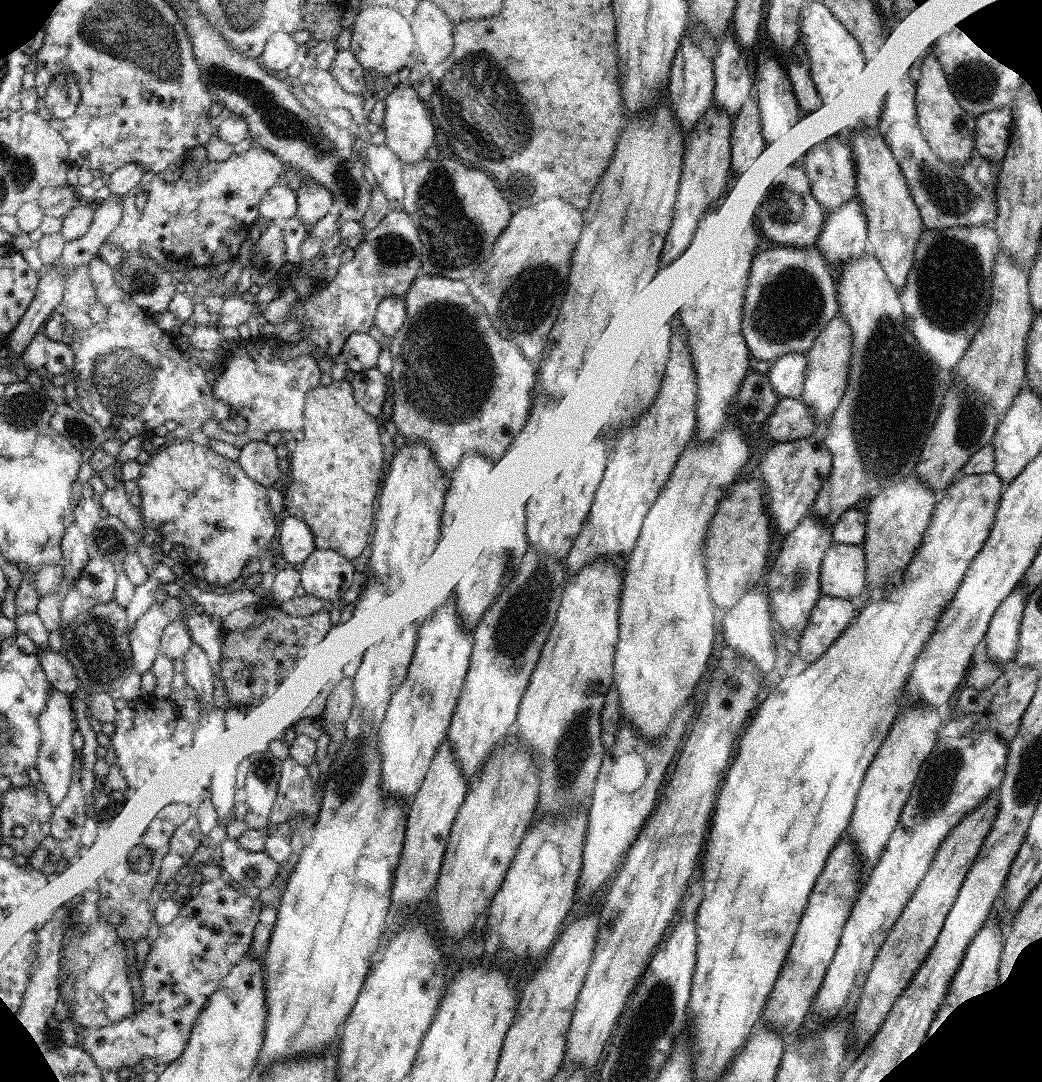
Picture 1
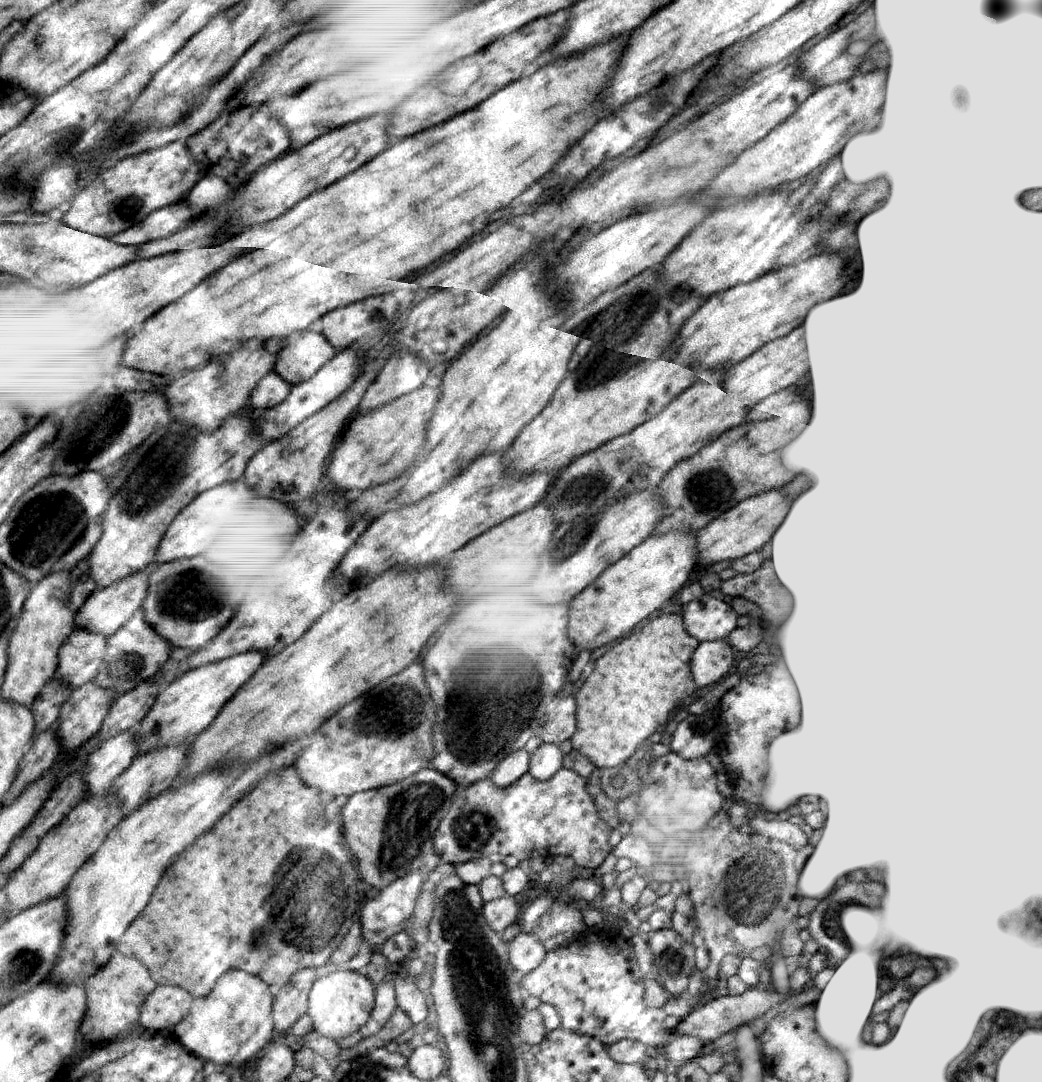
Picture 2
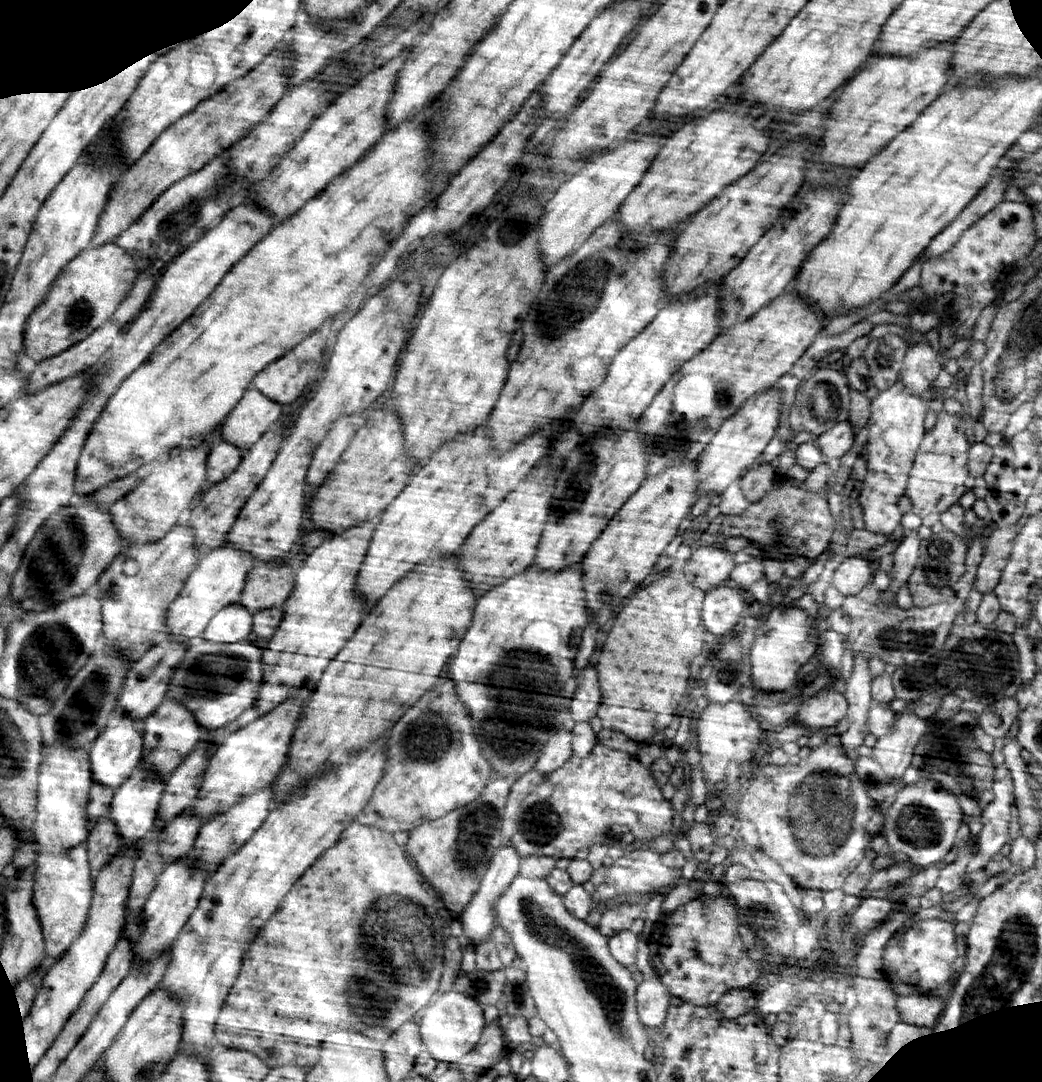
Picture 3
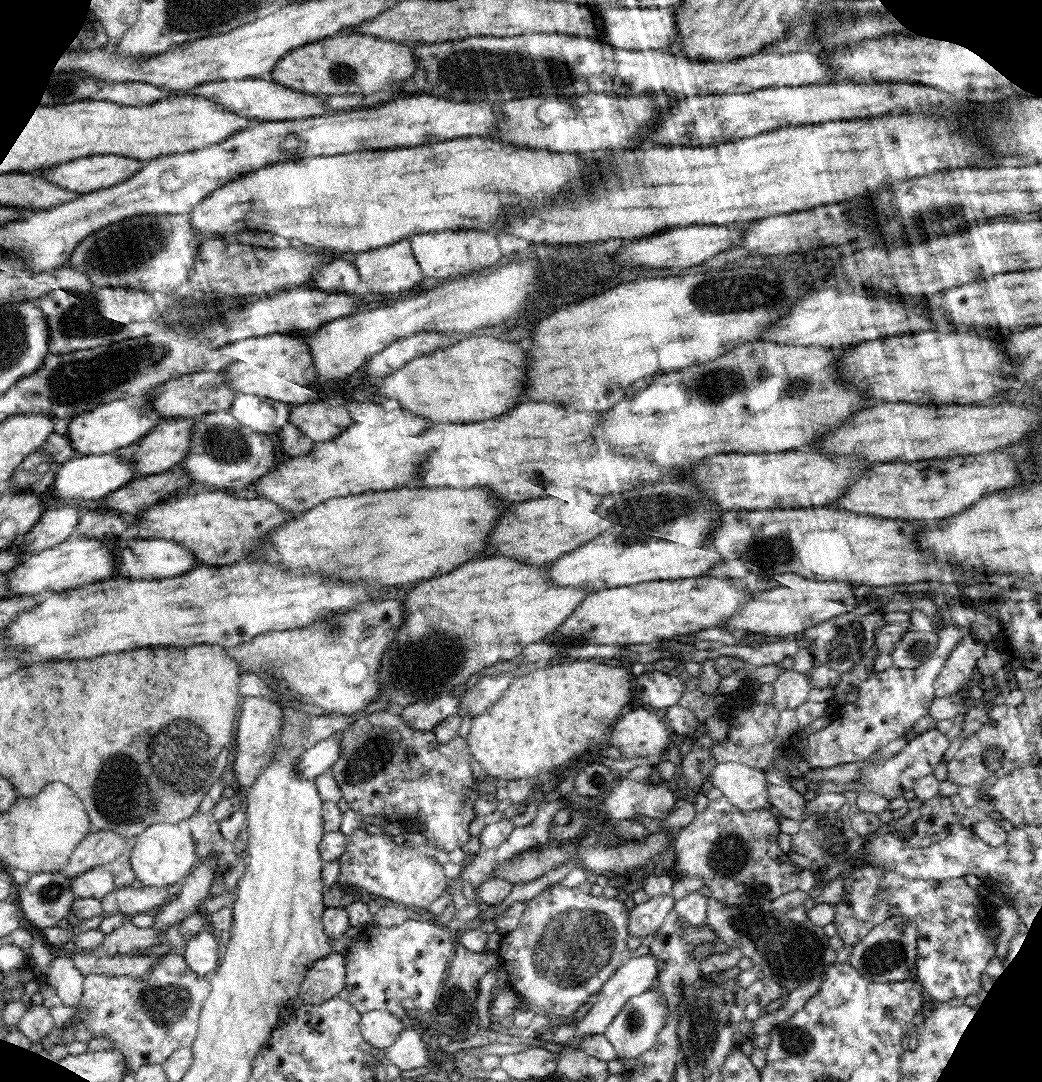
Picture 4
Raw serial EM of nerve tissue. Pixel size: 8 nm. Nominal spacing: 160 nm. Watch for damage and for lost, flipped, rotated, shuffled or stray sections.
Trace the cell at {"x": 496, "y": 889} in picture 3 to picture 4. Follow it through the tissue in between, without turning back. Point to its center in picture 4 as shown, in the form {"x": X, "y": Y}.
{"x": 318, "y": 759}

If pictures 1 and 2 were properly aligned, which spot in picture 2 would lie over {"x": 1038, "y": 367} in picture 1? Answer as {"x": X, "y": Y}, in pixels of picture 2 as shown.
{"x": 24, "y": 416}

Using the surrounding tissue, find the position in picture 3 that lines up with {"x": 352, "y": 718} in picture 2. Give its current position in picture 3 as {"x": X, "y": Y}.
{"x": 389, "y": 757}

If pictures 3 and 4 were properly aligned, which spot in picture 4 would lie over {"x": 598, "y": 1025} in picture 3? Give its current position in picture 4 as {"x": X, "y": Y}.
{"x": 268, "y": 957}

